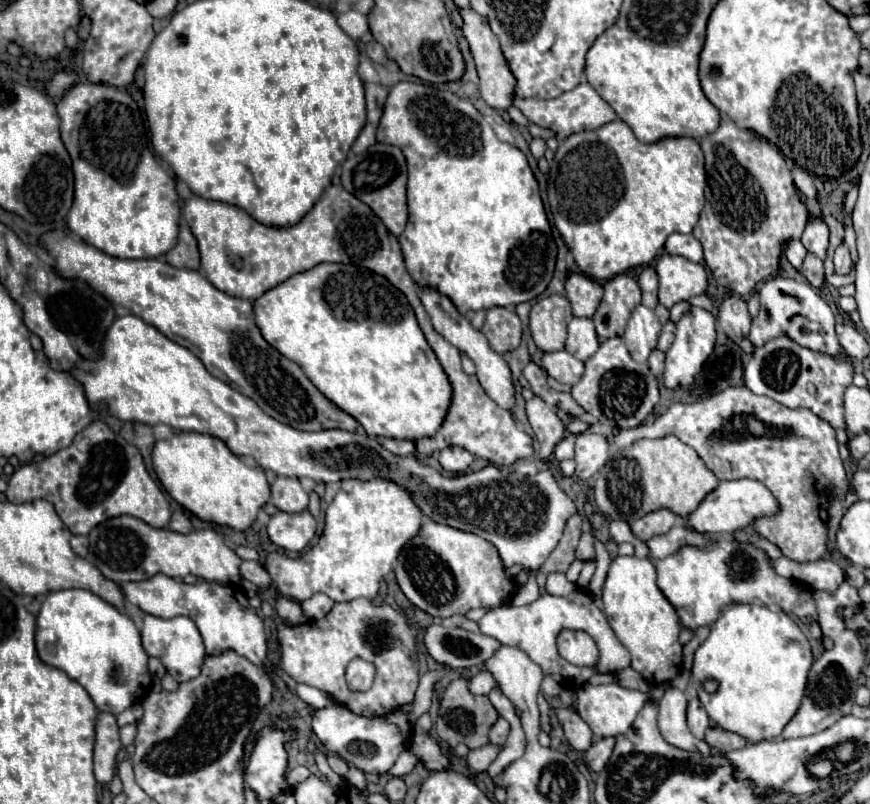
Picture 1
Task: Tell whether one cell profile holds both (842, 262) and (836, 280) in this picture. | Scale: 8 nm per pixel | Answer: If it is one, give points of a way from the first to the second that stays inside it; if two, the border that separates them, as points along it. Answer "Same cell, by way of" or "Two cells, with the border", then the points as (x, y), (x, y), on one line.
Two cells, with the border (835, 272), (837, 274), (844, 276), (849, 275), (852, 271), (854, 263)

